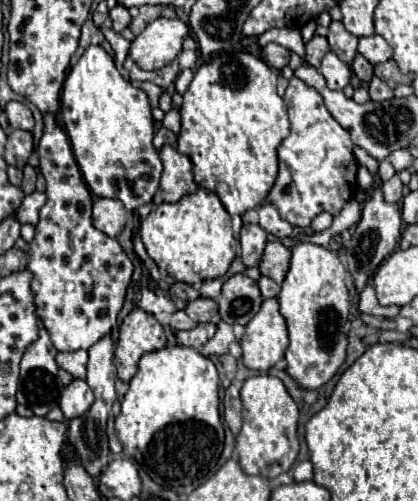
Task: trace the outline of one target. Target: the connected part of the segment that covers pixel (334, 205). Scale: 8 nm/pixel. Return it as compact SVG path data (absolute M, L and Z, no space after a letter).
M293 77L283 95L283 101L289 109L291 133L277 151L279 175L265 203L273 203L279 215L293 227L307 229L313 217L323 211L337 217L345 203L355 195L357 159L353 155L353 143L347 131L343 131L343 127L331 119L329 111L323 107L319 91Z

